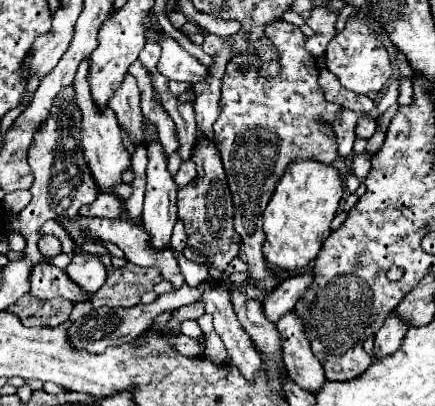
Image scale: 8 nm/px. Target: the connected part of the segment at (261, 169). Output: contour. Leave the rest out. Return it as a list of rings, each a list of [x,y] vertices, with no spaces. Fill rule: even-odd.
[[[284,20],[274,22],[272,26],[266,28],[266,36],[274,42],[274,46],[278,48],[280,54],[280,74],[274,80],[266,80],[258,74],[258,60],[254,54],[244,54],[244,58],[232,58],[226,66],[226,74],[222,78],[222,98],[220,98],[220,118],[214,124],[214,134],[216,134],[216,146],[220,150],[222,162],[224,162],[224,170],[226,170],[226,178],[228,178],[228,186],[232,192],[232,200],[234,200],[234,230],[242,236],[242,258],[246,256],[248,262],[248,270],[246,270],[246,278],[258,288],[262,290],[262,296],[256,296],[258,302],[264,304],[264,298],[278,286],[278,276],[268,268],[268,264],[264,262],[262,256],[262,242],[264,242],[264,230],[262,230],[262,212],[274,192],[276,182],[280,180],[280,176],[284,174],[286,166],[298,158],[314,158],[322,164],[330,164],[336,160],[338,156],[338,144],[336,144],[336,134],[332,130],[332,126],[318,126],[318,118],[324,118],[328,124],[336,120],[336,114],[342,110],[340,106],[328,102],[324,98],[324,90],[322,86],[318,86],[318,66],[316,66],[316,58],[312,58],[312,54],[308,54],[308,50],[304,50],[304,34],[298,26],[288,24]],[[248,64],[246,72],[240,72],[240,66]]]

